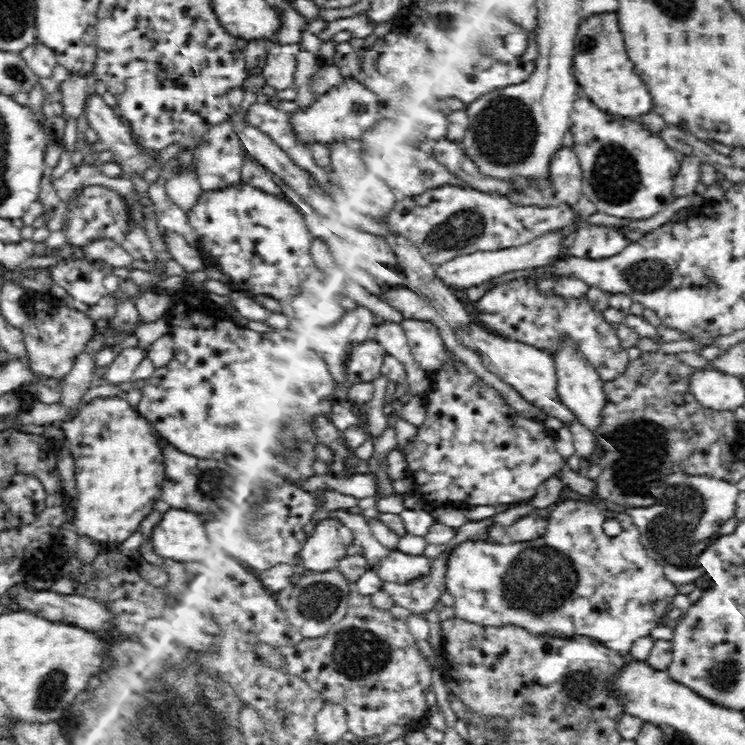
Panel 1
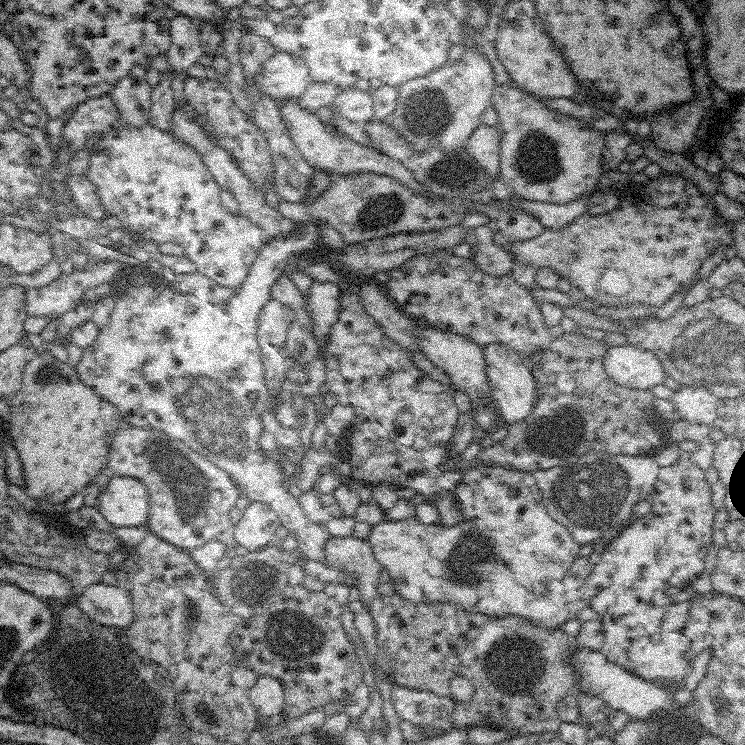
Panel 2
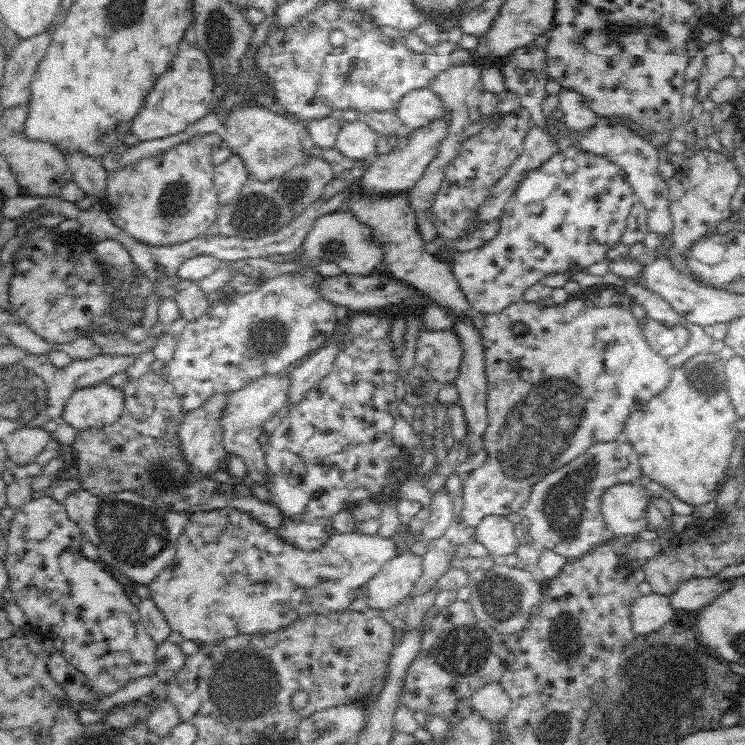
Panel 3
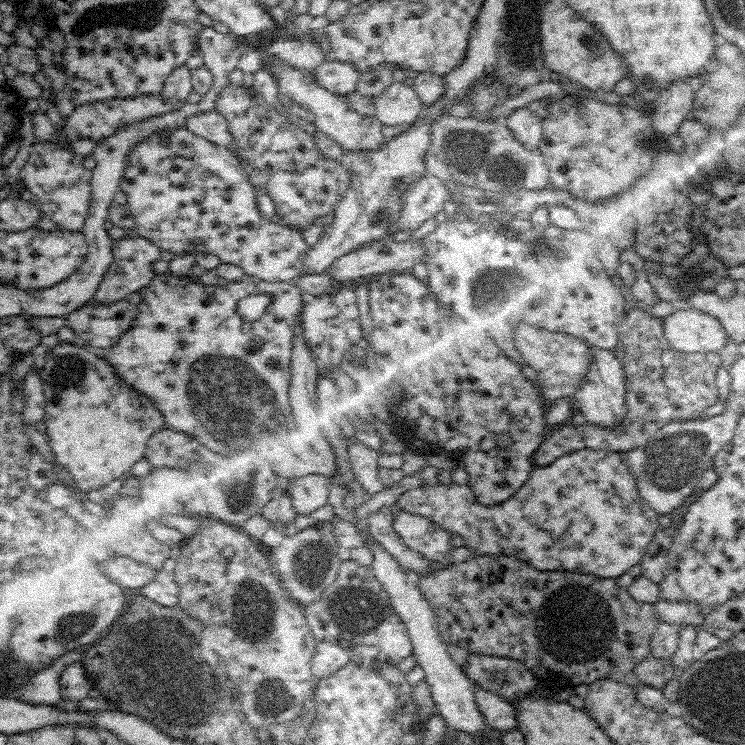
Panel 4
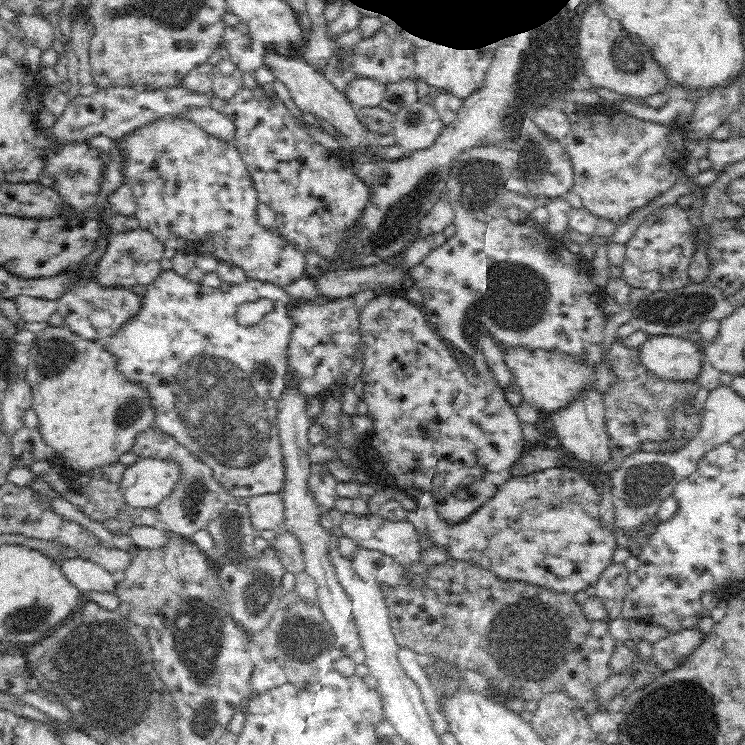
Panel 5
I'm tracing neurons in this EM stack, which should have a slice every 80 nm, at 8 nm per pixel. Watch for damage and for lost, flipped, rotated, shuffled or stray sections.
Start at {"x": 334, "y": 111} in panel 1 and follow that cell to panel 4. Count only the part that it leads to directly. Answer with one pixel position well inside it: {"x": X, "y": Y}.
{"x": 341, "y": 77}

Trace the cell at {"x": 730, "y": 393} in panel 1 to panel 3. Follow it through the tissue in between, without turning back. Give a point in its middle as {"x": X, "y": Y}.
{"x": 97, "y": 405}

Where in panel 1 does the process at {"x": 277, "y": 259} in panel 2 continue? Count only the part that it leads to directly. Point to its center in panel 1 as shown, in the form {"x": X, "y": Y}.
{"x": 334, "y": 344}

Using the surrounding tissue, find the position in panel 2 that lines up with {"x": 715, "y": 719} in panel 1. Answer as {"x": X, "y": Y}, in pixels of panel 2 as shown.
{"x": 648, "y": 701}

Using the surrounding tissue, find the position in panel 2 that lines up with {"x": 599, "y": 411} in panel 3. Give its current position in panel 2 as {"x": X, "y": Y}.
{"x": 151, "y": 399}

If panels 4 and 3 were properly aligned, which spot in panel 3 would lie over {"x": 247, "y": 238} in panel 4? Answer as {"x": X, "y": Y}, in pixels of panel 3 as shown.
{"x": 516, "y": 258}

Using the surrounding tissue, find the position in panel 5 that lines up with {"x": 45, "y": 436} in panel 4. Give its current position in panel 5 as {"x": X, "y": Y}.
{"x": 30, "y": 422}

